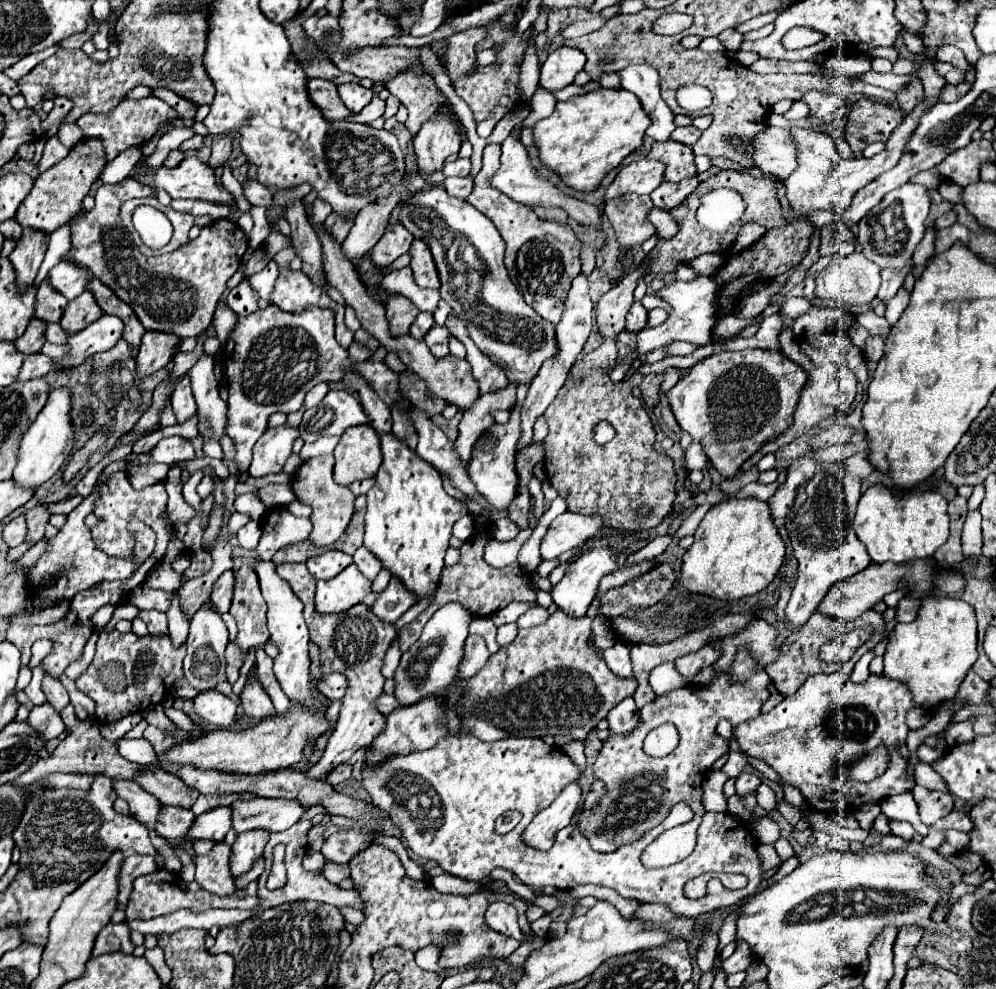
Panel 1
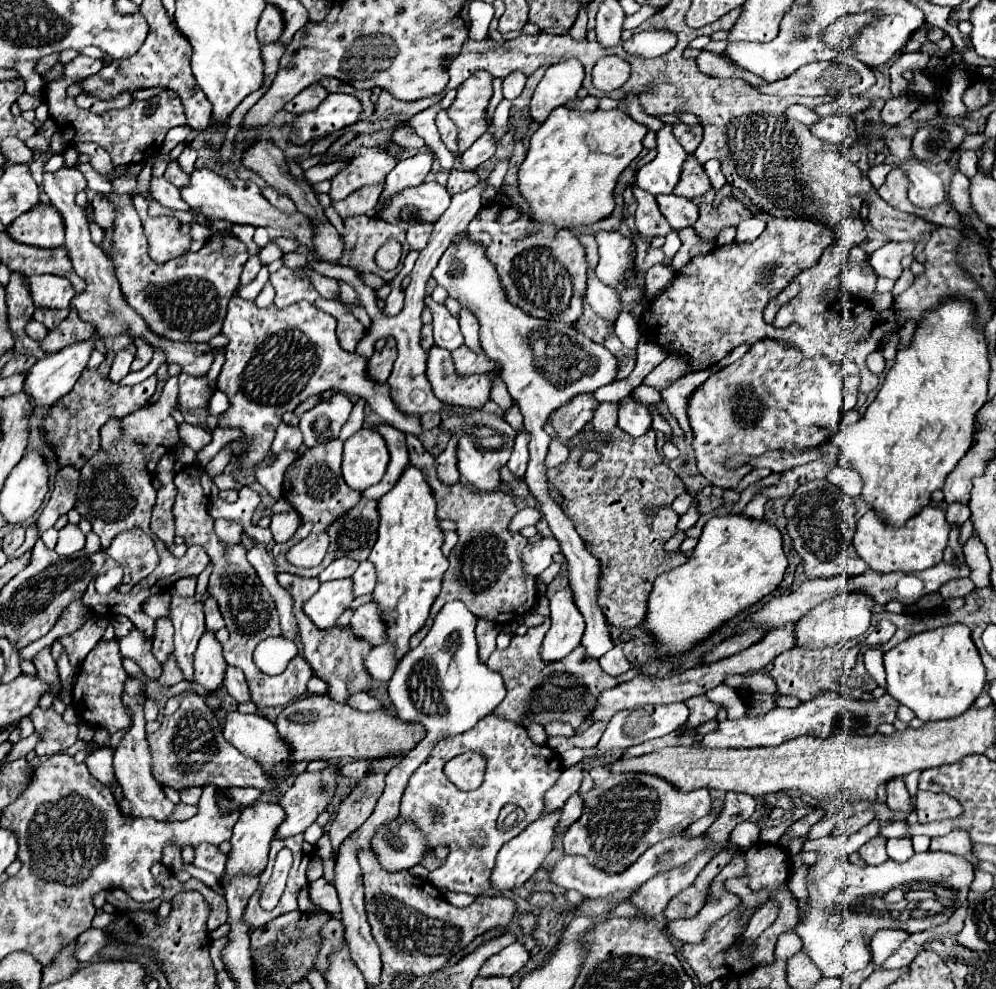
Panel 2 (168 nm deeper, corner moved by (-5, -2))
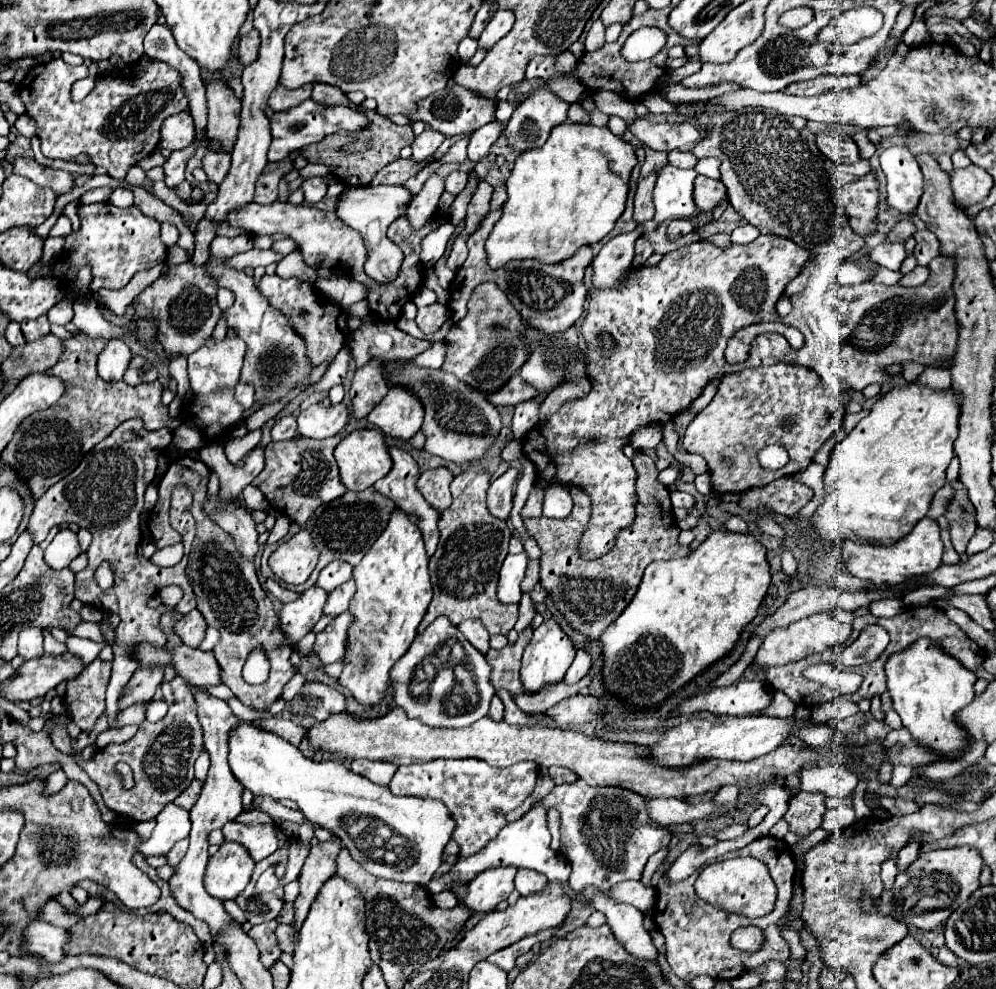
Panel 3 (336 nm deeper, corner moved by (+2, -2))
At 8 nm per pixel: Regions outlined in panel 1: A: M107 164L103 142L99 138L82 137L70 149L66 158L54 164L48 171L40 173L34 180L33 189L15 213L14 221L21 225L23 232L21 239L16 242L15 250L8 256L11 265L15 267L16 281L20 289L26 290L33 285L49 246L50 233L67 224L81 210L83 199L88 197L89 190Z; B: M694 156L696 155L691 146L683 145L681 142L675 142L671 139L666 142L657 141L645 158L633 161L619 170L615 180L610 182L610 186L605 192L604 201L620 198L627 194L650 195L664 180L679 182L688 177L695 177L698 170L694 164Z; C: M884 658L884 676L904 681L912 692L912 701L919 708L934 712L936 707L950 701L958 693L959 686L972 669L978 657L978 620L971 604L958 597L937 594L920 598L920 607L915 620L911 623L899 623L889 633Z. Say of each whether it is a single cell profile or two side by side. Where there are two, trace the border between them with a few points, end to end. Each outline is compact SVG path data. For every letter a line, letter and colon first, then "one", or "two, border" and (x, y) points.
A: two, border (23, 229), (41, 229), (49, 233)
B: two, border (645, 158), (658, 160), (663, 165), (663, 177), (665, 179)
C: one

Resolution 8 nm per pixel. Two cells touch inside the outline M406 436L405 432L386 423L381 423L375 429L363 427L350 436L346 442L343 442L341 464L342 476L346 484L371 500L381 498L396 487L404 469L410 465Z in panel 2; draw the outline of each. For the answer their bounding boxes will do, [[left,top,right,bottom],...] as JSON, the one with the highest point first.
[[361,423,410,500],[342,427,389,493]]

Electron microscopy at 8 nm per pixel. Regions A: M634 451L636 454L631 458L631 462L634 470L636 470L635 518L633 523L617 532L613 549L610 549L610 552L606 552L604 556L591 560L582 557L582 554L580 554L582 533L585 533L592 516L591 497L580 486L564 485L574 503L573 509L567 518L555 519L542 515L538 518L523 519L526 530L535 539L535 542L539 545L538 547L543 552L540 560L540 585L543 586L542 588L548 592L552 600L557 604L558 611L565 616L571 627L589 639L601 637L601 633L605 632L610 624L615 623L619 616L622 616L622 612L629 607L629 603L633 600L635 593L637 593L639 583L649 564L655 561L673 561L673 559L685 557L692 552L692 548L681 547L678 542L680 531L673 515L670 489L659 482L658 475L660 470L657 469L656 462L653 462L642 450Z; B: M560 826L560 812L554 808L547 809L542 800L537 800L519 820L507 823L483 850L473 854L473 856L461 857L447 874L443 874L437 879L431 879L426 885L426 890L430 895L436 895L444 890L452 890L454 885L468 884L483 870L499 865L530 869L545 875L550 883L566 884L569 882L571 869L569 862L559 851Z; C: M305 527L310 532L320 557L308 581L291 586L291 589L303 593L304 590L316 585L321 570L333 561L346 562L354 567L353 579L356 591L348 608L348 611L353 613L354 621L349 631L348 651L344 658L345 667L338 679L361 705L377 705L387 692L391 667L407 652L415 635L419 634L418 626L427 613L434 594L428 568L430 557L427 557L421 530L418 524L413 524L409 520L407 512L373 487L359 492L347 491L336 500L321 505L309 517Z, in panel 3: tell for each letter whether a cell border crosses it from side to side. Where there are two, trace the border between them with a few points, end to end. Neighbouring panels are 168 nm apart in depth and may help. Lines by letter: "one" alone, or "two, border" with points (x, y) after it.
A: one
B: two, border (548, 809), (546, 821), (550, 833), (549, 846), (553, 850), (558, 850)
C: two, border (397, 506), (388, 514), (388, 519), (382, 532), (354, 567)

